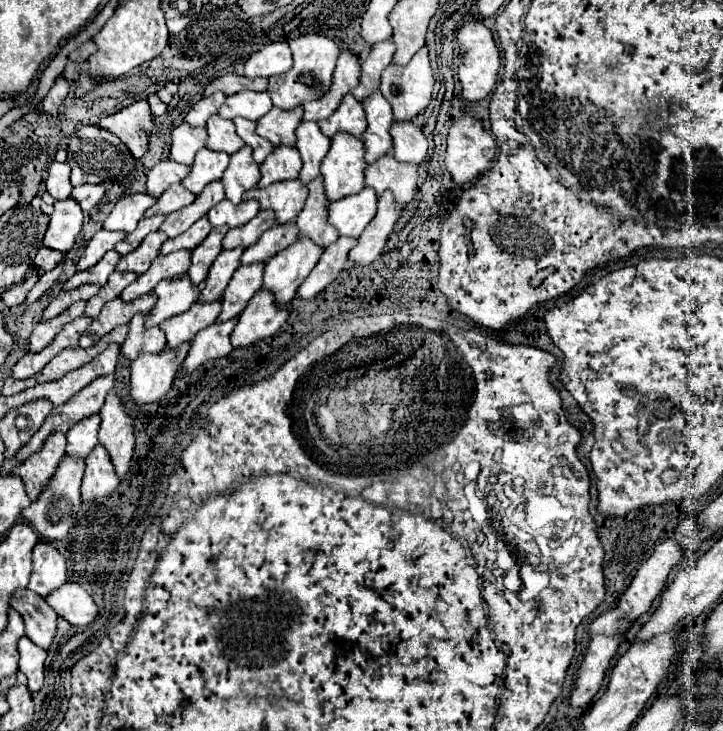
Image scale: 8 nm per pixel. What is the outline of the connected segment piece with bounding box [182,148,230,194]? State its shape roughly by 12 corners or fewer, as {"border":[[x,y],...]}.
{"border":[[202,148],[184,188],[200,194],[222,178],[230,154]]}

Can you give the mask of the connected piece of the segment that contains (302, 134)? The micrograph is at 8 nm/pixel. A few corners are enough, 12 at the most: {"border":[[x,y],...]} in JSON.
{"border":[[300,122],[296,148],[304,162],[300,180],[320,176],[330,138],[318,122]]}

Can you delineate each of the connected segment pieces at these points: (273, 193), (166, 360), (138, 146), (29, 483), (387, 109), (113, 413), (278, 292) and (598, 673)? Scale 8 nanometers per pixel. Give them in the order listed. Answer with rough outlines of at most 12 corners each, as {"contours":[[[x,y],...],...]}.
{"contours":[[[280,180],[250,188],[264,210],[276,212],[276,224],[292,222],[304,208],[308,186]],[[166,346],[130,366],[138,406],[162,398],[190,350]],[[138,100],[98,122],[132,150],[146,154],[154,118]],[[50,434],[36,454],[14,468],[30,500],[56,472],[66,436]],[[374,90],[362,104],[366,162],[392,150],[392,106]],[[108,392],[98,440],[122,478],[134,452],[134,422]],[[304,236],[270,258],[264,288],[280,306],[318,264],[322,246]],[[622,634],[590,640],[578,680],[572,708],[592,702]]]}

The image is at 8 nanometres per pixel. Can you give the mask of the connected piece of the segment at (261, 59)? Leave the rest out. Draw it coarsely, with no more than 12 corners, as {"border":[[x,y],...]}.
{"border":[[272,42],[246,60],[246,76],[276,76],[292,66],[288,42]]}

